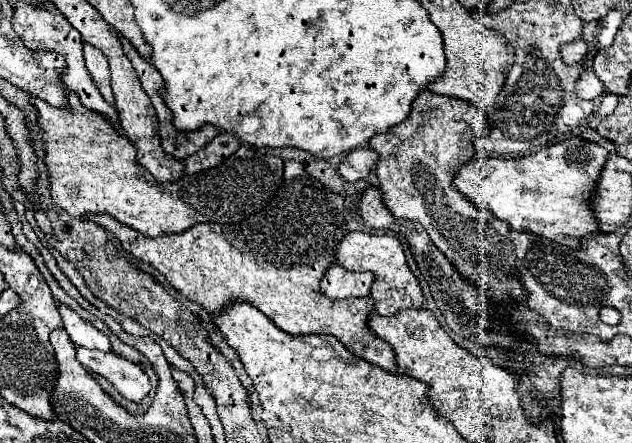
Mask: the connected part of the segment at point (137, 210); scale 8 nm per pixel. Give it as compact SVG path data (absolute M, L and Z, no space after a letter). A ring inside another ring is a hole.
M65 89L65 93L67 93L67 107L51 107L49 103L37 97L31 97L31 105L39 113L37 125L45 141L43 161L49 173L51 201L73 217L83 217L87 213L109 213L119 223L125 223L149 237L157 237L161 233L183 233L195 223L237 223L247 215L261 211L267 205L269 197L275 195L277 183L283 179L281 157L255 151L251 145L241 145L235 155L231 155L211 171L185 175L175 183L157 183L153 175L137 163L135 147L123 133L119 133L99 113L83 107L79 97L71 89Z

